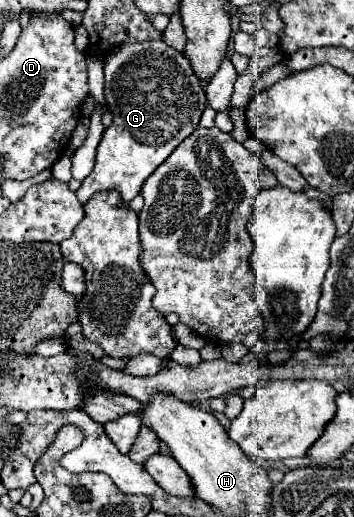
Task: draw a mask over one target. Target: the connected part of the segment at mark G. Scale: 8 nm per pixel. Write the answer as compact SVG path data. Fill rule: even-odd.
M162 40L114 46L114 50L108 52L104 76L104 98L114 120L104 130L96 148L94 170L82 180L76 196L80 202L88 202L94 192L114 188L124 202L130 202L140 194L144 180L198 128L206 108L206 94L190 60Z

